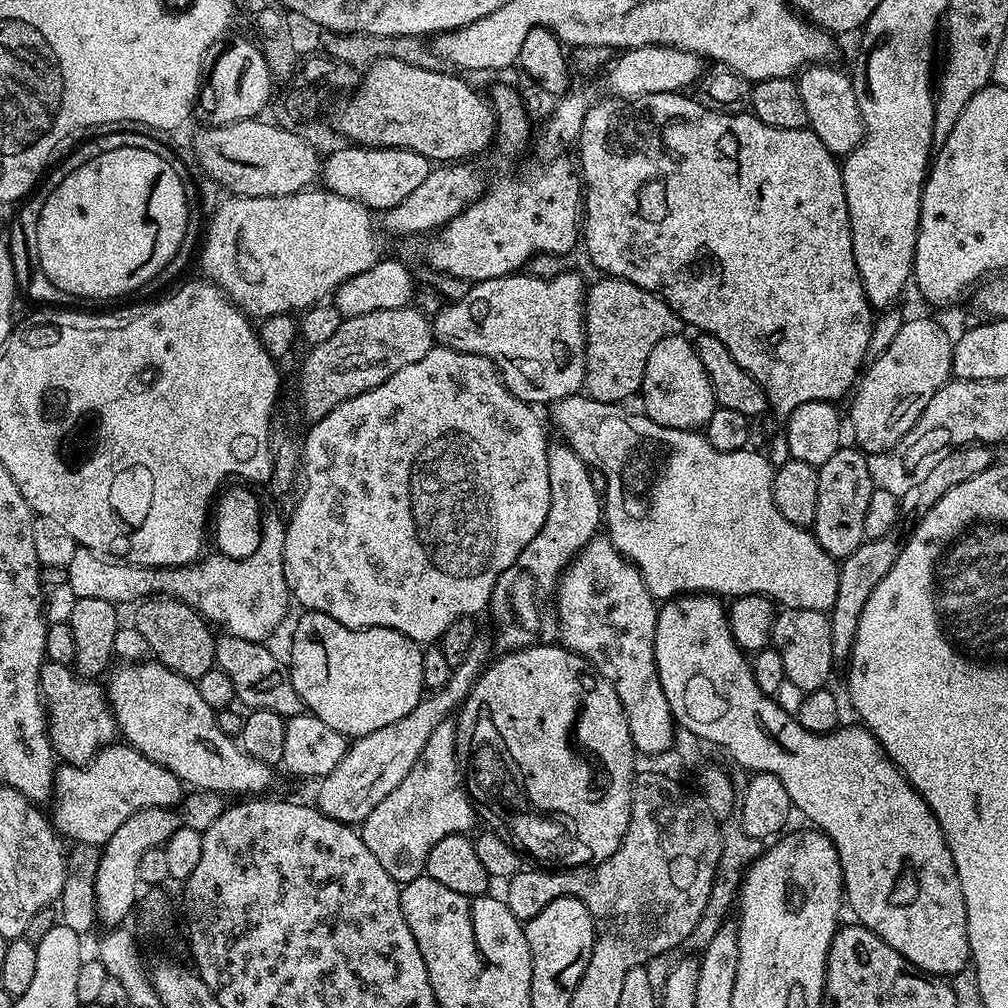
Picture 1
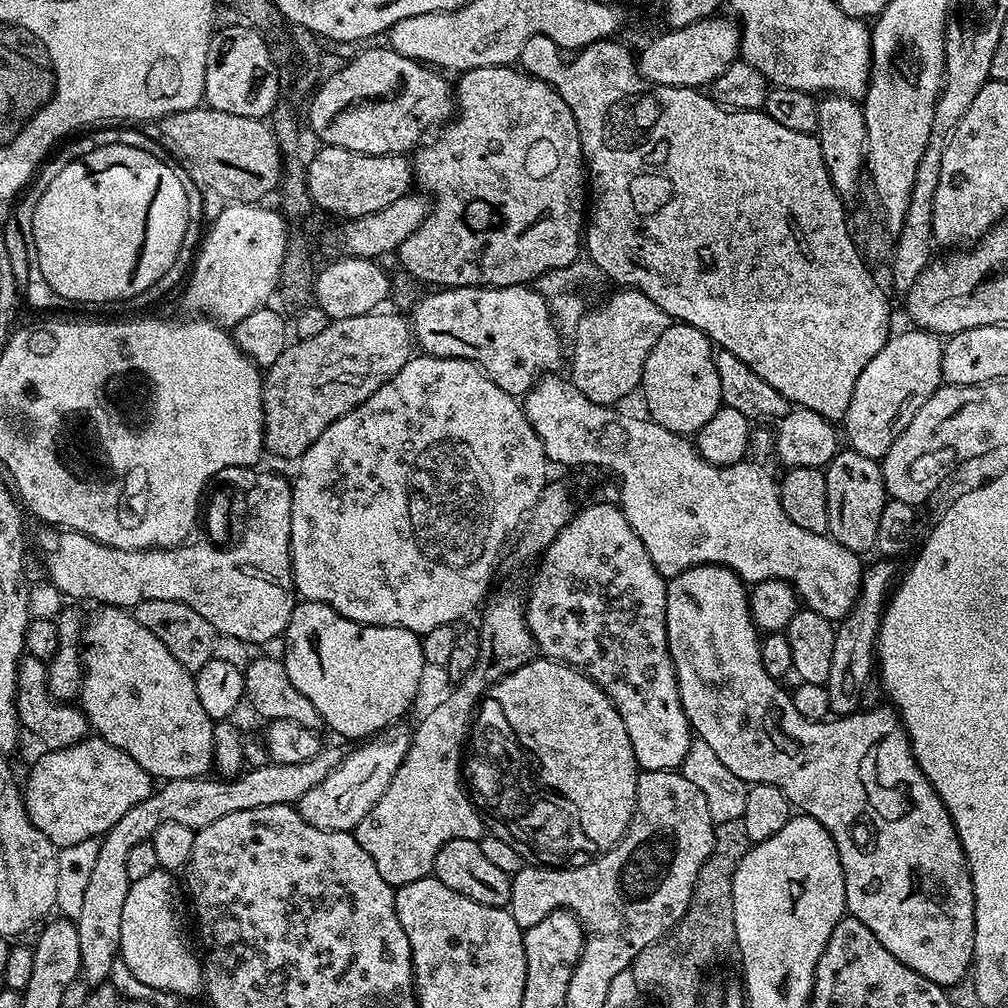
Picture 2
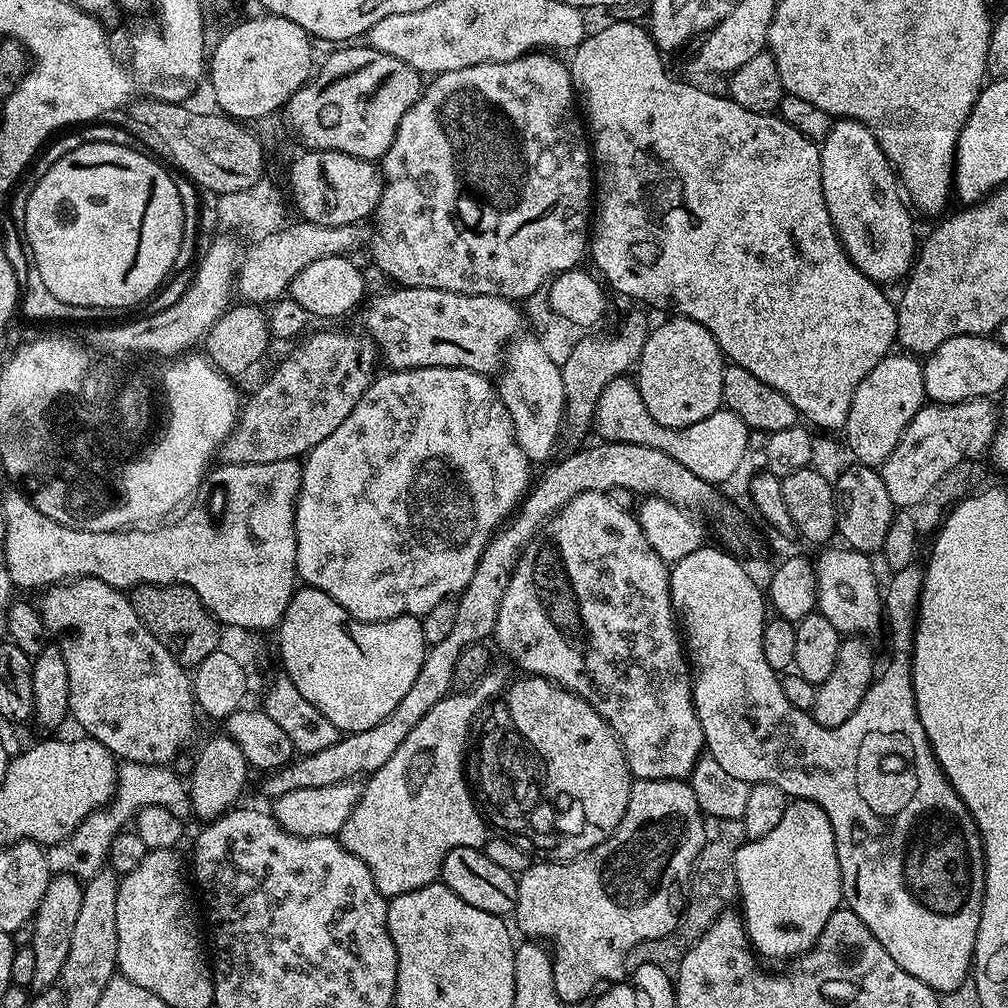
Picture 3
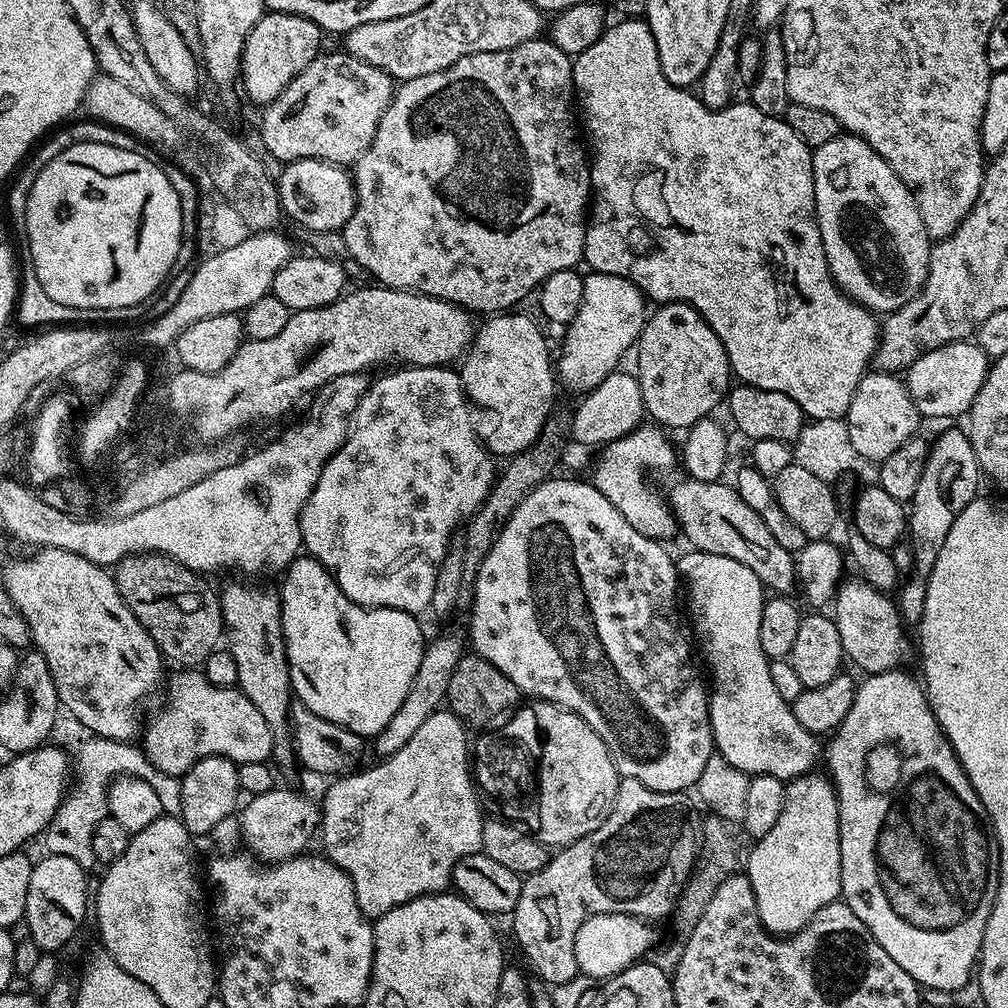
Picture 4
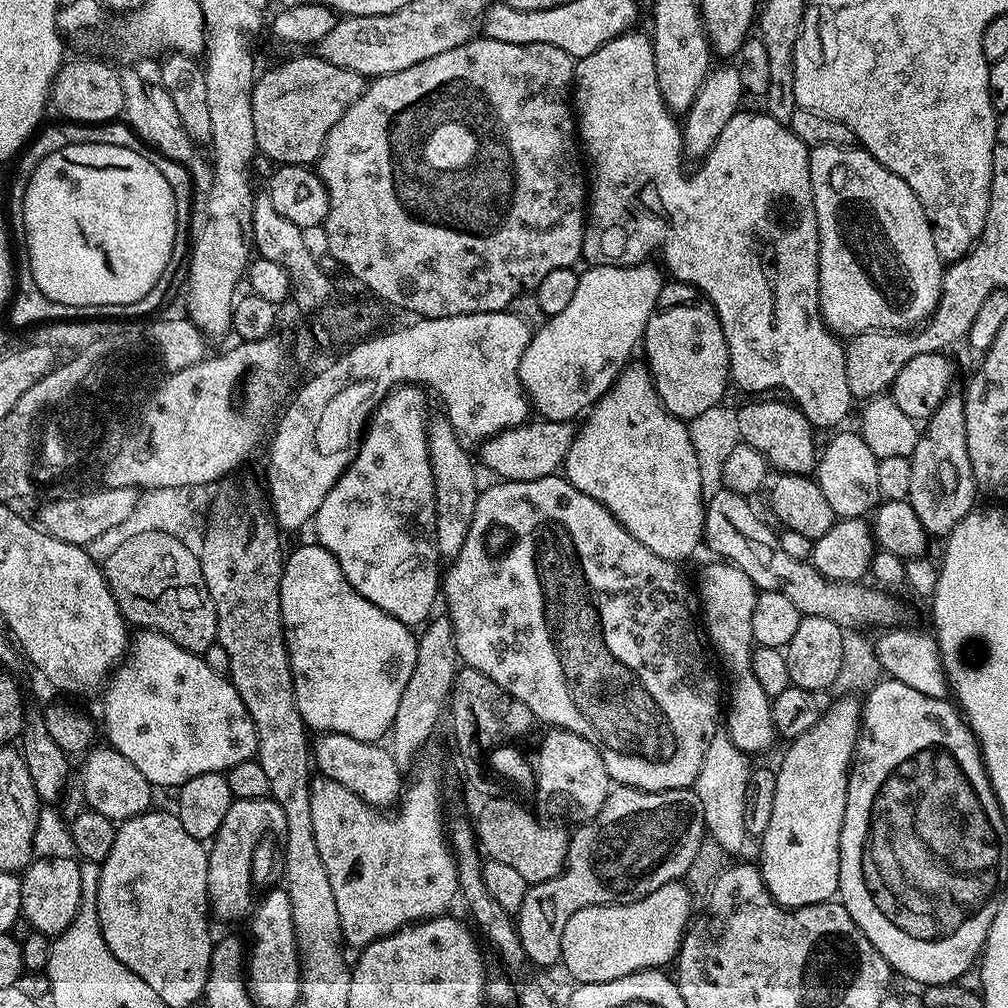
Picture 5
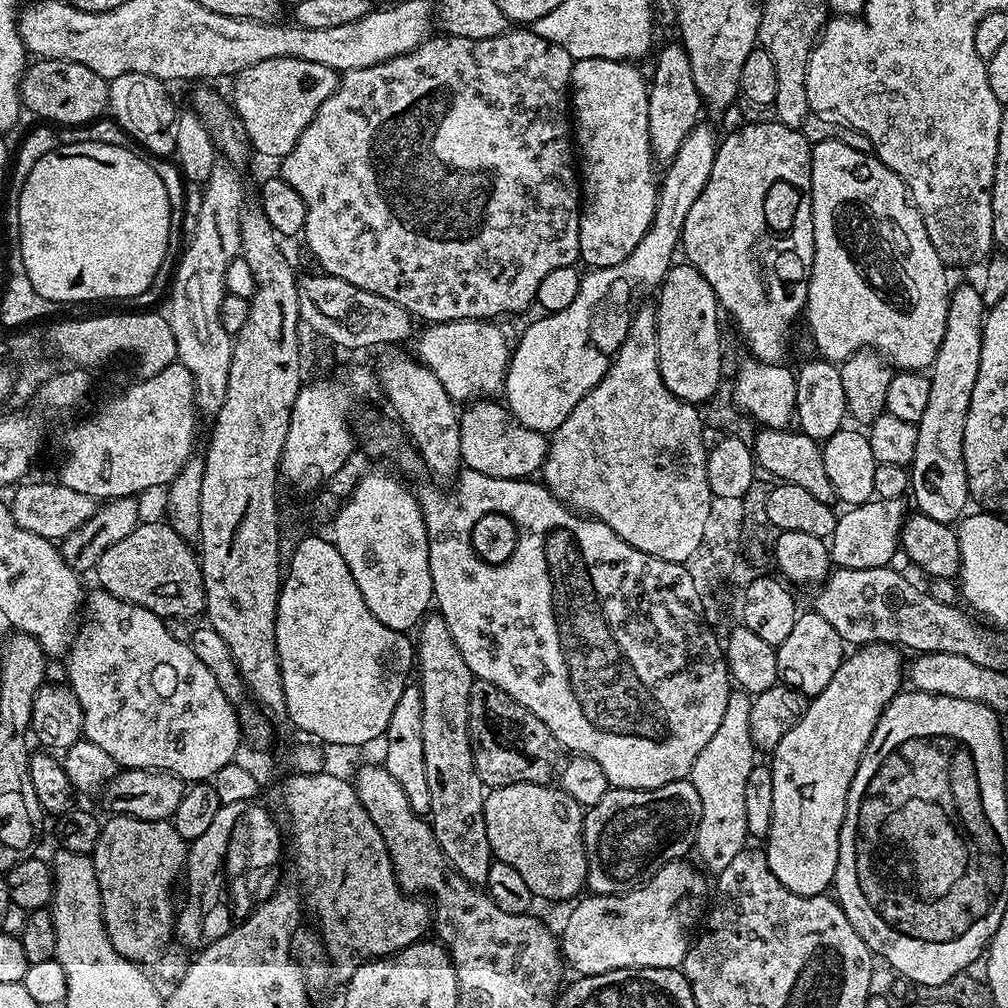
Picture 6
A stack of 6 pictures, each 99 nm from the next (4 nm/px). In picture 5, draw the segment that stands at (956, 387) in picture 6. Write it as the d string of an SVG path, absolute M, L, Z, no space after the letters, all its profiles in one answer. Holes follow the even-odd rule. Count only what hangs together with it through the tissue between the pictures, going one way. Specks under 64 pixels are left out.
M952 390L932 417L923 421L920 437L910 457L907 501L914 506L914 514L918 514L918 522L922 522L929 537L936 538L945 535L944 520L955 522L962 519L965 512L973 511L975 500L978 500L978 489L970 466L970 450L966 450L964 397L959 391Z

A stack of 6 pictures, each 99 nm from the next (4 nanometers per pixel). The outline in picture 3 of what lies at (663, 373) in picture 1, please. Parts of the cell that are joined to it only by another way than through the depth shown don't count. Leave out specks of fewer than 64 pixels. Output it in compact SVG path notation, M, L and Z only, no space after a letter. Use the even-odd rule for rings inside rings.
M679 314L664 319L668 320L649 331L642 346L640 363L634 369L634 379L640 386L642 402L646 402L646 410L650 410L650 418L654 418L654 422L671 428L691 426L693 422L702 422L702 418L710 418L710 414L714 414L723 405L722 378L726 357L706 326Z

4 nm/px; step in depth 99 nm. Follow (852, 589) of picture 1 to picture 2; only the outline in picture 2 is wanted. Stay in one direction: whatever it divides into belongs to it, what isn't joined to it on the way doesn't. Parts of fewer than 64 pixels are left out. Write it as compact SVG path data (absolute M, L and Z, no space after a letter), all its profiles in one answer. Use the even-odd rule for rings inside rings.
M876 558L872 565L863 569L860 578L860 592L852 608L844 619L835 625L834 659L830 662L830 678L826 685L830 694L830 706L837 717L848 716L861 707L864 687L868 679L873 679L876 659L876 638L879 632L880 618L886 601L890 596L893 561L888 558Z

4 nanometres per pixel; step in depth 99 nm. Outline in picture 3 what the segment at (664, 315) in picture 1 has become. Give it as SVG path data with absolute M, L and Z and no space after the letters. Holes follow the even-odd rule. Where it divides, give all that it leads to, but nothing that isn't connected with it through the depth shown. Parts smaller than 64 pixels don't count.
M632 312L616 328L613 336L585 335L583 340L574 346L570 358L560 365L562 390L564 391L564 423L562 425L562 444L572 450L581 443L580 440L593 427L592 415L596 412L596 403L614 378L631 373L640 363L642 346L650 331L650 323L640 312Z

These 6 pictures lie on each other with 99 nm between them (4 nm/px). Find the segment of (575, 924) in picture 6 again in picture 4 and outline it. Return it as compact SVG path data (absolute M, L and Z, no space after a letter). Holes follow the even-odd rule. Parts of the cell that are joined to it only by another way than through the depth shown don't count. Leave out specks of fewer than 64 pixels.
M602 914L584 922L574 938L574 958L581 973L603 982L643 961L657 947L656 932L651 923L630 914Z

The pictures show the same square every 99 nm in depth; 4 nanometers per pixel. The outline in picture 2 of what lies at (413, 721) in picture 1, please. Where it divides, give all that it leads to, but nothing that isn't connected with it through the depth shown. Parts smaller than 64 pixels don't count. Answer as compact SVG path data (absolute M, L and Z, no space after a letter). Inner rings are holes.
M388 730L367 742L361 743L352 753L345 755L337 768L314 790L302 794L298 811L310 826L318 826L318 830L334 830L335 832L352 832L374 810L374 802L386 794L386 786L390 786L390 778L398 770L402 758L406 758L409 733Z

